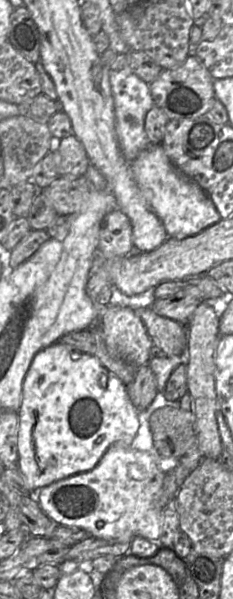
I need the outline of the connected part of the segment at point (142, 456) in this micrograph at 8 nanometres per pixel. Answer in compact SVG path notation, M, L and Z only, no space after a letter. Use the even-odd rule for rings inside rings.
M112 446L93 469L55 481L38 490L35 498L53 522L83 529L95 538L131 541L135 536L141 536L157 541L162 532L164 510L158 508L160 491L169 467L173 467L175 461L164 460L156 450L148 452L132 447Z

